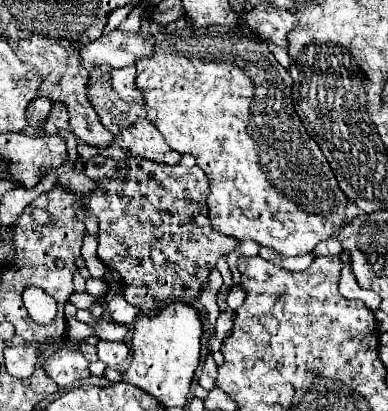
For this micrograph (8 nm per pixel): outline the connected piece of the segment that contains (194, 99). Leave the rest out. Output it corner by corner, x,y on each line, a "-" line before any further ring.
143,20
139,32
143,32
147,36
155,34
157,46
155,46
153,56
141,58
135,62
135,66
137,66
137,80
135,80
137,88
143,92
145,104
157,112
155,126
163,134
165,142
179,154
191,154
197,160
197,166
201,170
205,170
207,180
209,180
209,188
211,188
209,198
207,198
207,210
209,210
209,220
211,220
213,230
219,230
221,234
237,238
237,240
249,238
249,240
257,242
259,246
273,248
281,256
303,256
303,254
313,252
313,248
321,240
327,240
331,234
335,234
345,224
347,196
343,194
343,190
339,190
335,174
331,172
327,158
319,150
319,144
315,144
315,140
307,134
307,130
303,130
303,122
299,122
299,116
293,110
293,98
291,98
293,80
291,80
289,72
273,58
271,50
261,40
257,40
257,36
247,26
243,26
243,24
239,28
227,28
227,26
193,28
193,26
187,26
183,30
173,32
173,34
163,34
161,24
151,24
151,22

